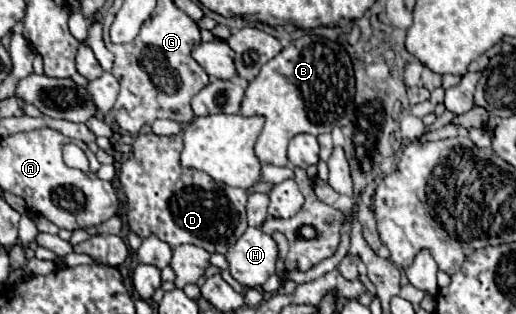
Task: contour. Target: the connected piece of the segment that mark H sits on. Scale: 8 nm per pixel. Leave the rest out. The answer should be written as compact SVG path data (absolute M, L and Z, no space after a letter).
M248 227L246 235L230 247L226 259L230 261L232 277L244 287L262 287L262 283L276 271L278 245L258 227Z

